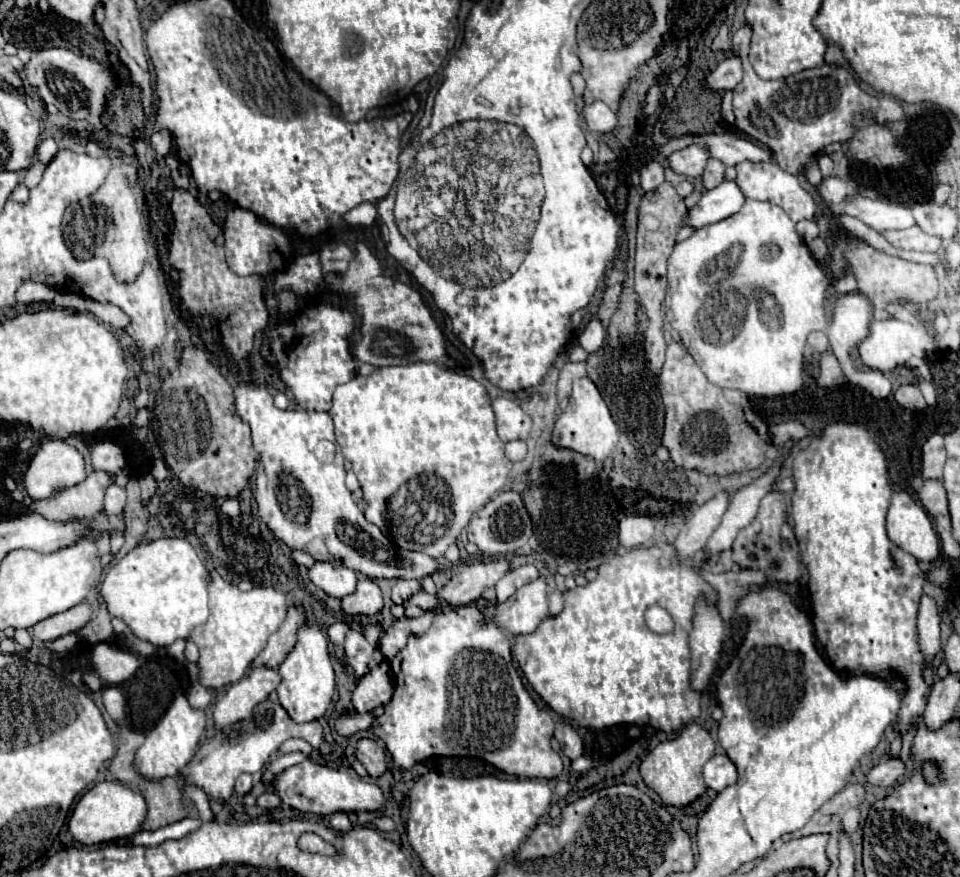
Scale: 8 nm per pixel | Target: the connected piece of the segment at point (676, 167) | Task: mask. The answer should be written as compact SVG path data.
M687 145L685 149L679 149L669 155L669 167L675 173L687 175L687 177L697 177L705 171L707 161L709 161L709 149L705 145Z

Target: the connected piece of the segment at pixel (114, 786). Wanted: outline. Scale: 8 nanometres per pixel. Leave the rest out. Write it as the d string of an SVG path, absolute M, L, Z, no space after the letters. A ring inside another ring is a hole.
M103 781L97 783L93 789L89 789L85 795L81 795L81 799L75 803L67 827L75 841L83 845L101 845L111 839L135 835L145 815L147 815L147 805L139 793L133 793L131 789L115 781Z

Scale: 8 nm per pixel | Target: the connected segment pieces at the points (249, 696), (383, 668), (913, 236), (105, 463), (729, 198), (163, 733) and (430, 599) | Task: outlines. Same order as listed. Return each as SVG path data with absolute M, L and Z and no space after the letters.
M269 667L251 669L241 681L233 683L225 697L213 707L213 727L223 729L225 725L247 719L255 705L265 701L279 685L279 671Z
M383 661L377 669L369 671L363 681L357 683L351 703L357 713L369 713L375 707L387 703L393 695L393 679L389 663Z
M911 227L907 231L883 231L881 233L893 247L897 249L913 249L913 251L937 251L939 241L927 237L919 227Z
M103 441L93 445L91 449L91 463L95 471L105 471L111 475L117 475L125 467L125 453L119 445L111 441Z
M723 181L721 185L717 185L701 197L701 201L687 213L683 223L699 229L703 225L717 223L739 213L743 203L745 195L741 187L735 181Z
M177 695L169 707L169 711L163 715L163 719L147 733L145 743L137 749L133 769L149 781L161 781L165 777L177 777L181 779L183 767L193 759L199 741L205 733L207 715L205 711L195 711L189 707L185 695Z
M419 591L419 593L411 595L403 605L405 605L405 607L415 605L415 607L421 607L423 611L433 611L433 609L441 607L441 603L437 601L437 597L435 597L435 595L429 595L429 593L425 593L425 591Z

